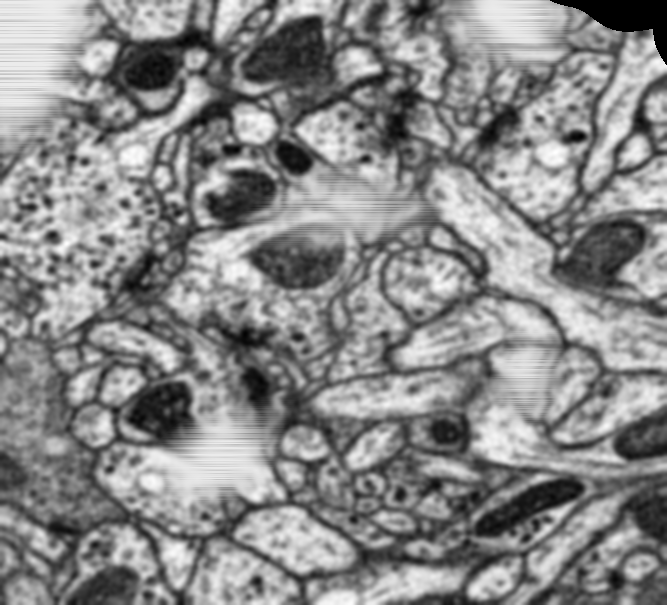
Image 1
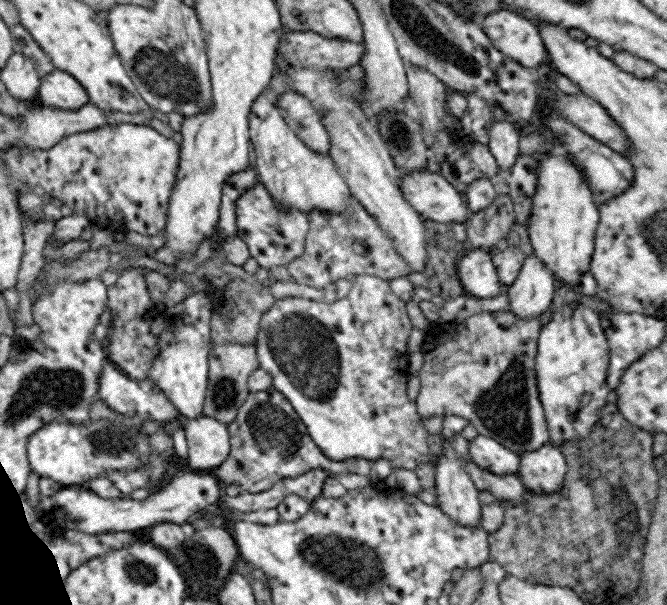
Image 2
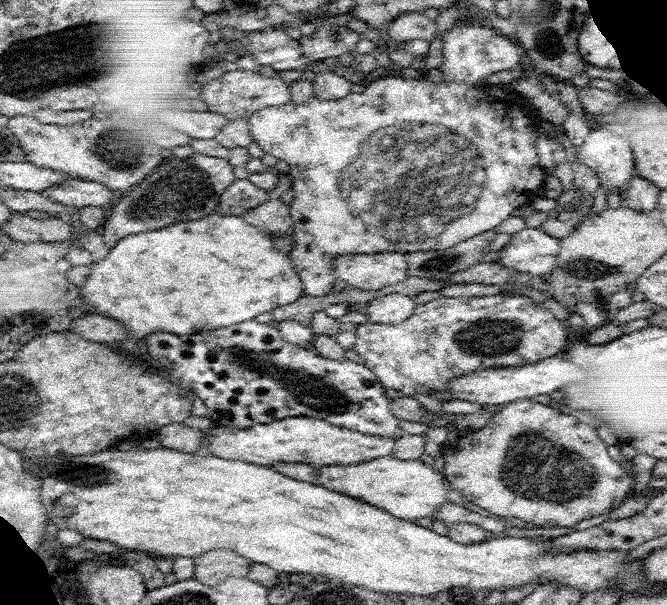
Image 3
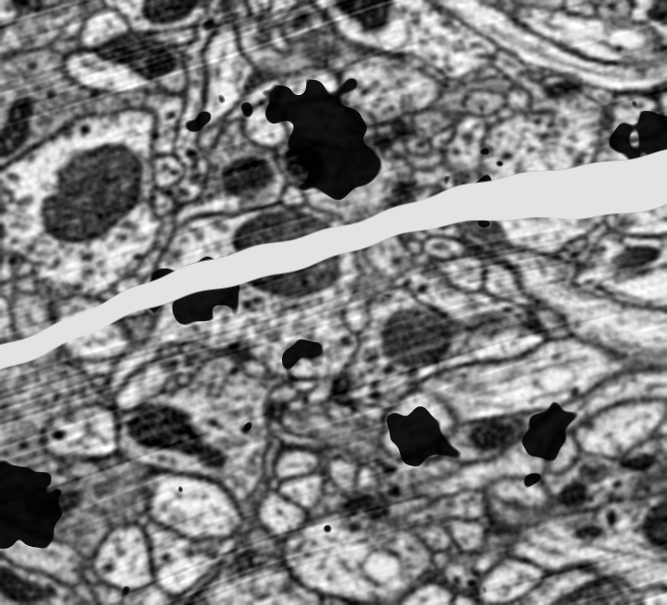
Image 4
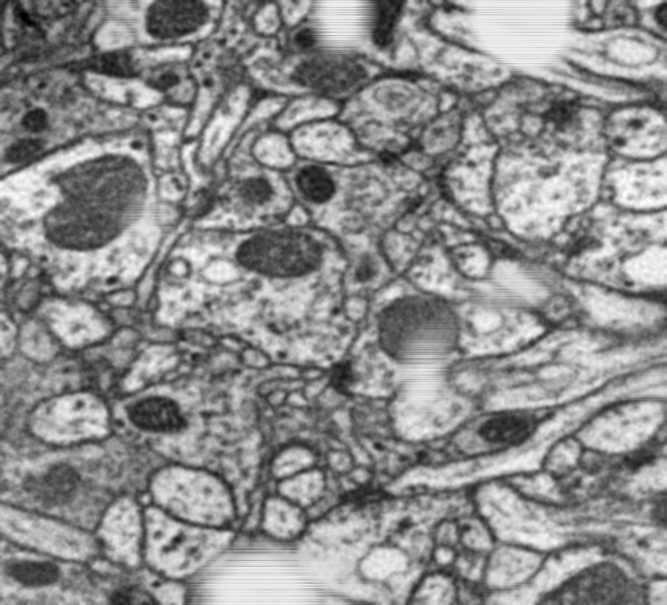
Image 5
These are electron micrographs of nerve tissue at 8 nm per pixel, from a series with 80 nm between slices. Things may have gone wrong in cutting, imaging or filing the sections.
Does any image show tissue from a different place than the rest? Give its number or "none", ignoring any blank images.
3

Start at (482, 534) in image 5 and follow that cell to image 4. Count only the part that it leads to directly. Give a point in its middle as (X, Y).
(469, 535)

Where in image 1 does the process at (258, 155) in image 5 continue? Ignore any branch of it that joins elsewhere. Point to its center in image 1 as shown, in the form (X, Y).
(252, 125)

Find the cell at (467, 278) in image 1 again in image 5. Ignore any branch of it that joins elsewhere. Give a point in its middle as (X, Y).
(474, 261)

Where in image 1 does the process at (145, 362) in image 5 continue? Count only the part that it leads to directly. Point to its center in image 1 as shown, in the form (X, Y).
(122, 382)

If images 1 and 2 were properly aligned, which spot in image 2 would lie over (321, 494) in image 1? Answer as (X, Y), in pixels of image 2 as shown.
(513, 233)

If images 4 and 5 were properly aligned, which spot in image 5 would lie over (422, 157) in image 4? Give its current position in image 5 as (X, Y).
(427, 174)

